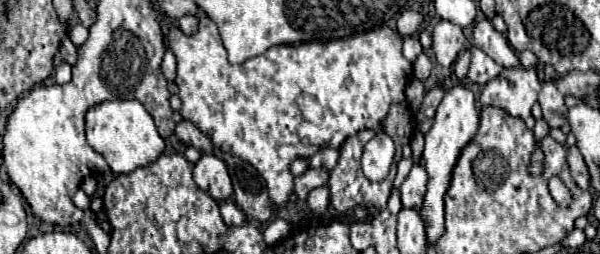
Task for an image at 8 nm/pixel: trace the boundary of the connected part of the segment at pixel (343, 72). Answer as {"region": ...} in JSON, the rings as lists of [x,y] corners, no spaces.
{"region":[[[201,17],[199,19],[199,31],[195,35],[191,35],[191,37],[187,37],[181,29],[171,29],[169,35],[167,35],[167,45],[169,45],[169,49],[177,57],[177,77],[175,77],[175,83],[181,89],[181,101],[183,101],[181,115],[183,115],[183,119],[191,121],[221,151],[233,153],[235,157],[241,157],[243,161],[251,163],[261,173],[261,177],[267,181],[269,199],[271,199],[275,209],[285,209],[287,201],[289,201],[289,195],[293,193],[293,175],[289,171],[289,165],[295,159],[299,159],[299,157],[311,157],[313,153],[317,153],[323,147],[337,147],[339,149],[341,143],[347,137],[351,137],[353,133],[359,133],[361,129],[367,129],[367,127],[381,131],[381,121],[387,117],[387,111],[389,111],[391,103],[397,103],[397,101],[405,99],[403,89],[409,83],[409,79],[413,77],[413,65],[403,57],[403,53],[401,53],[401,41],[403,39],[401,39],[401,35],[397,31],[393,31],[389,27],[378,27],[365,33],[358,33],[355,37],[345,37],[345,39],[335,39],[335,41],[325,41],[325,43],[311,41],[311,43],[299,43],[299,45],[277,45],[277,47],[267,49],[259,57],[253,57],[253,59],[249,59],[249,61],[245,61],[241,65],[233,65],[233,63],[227,61],[227,51],[225,51],[223,43],[221,43],[217,25],[209,17]]]}

